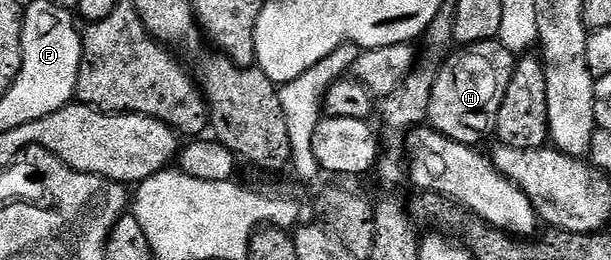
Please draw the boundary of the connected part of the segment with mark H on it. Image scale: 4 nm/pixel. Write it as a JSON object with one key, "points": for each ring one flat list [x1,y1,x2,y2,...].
{"points":[[497,39,459,46,442,64,436,85,432,85,426,113,429,126,444,137,461,143,471,142,470,131,474,135,489,136,500,113,500,101,504,101,515,62,516,56,504,49]]}

